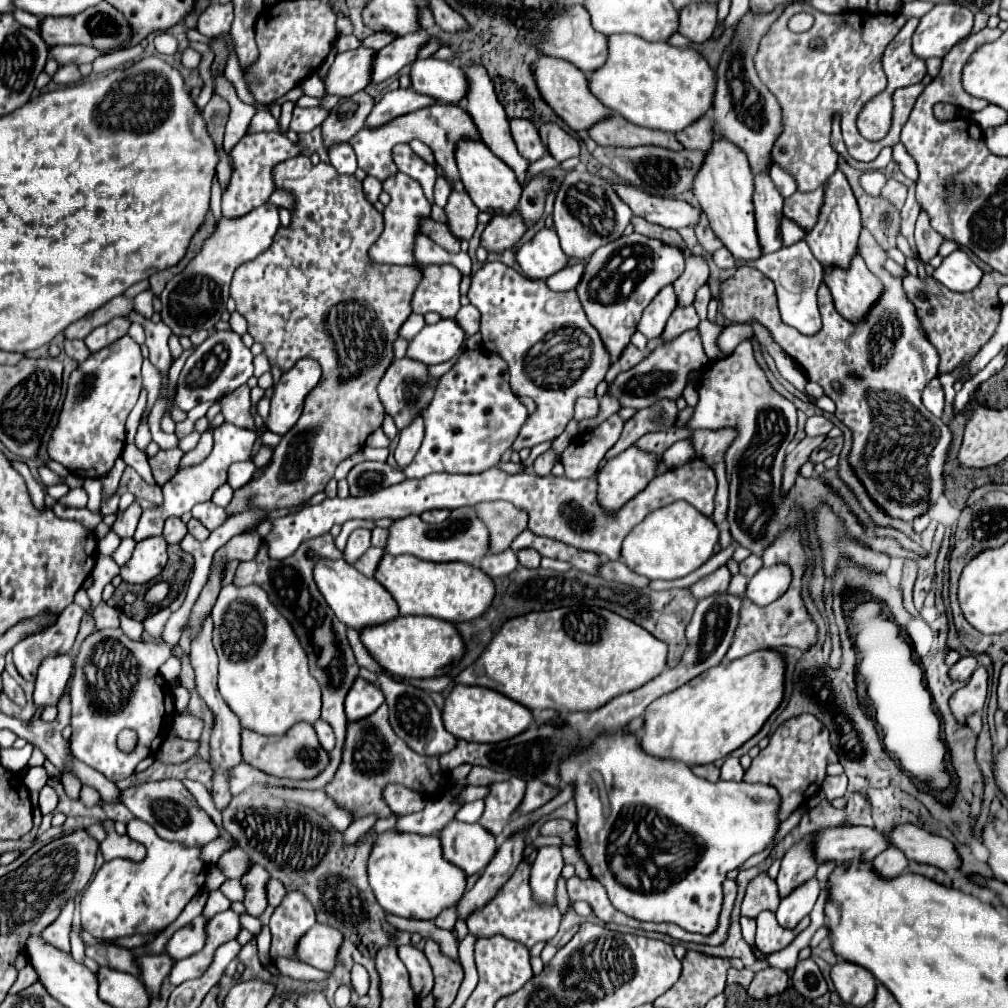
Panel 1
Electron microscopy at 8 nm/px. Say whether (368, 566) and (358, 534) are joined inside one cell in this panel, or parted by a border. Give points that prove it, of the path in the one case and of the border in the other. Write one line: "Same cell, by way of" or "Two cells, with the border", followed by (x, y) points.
Two cells, with the border (354, 565), (355, 562), (361, 559), (361, 557), (363, 557), (367, 550), (370, 549), (372, 546)

